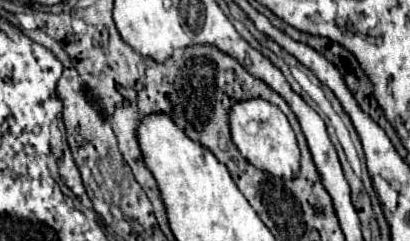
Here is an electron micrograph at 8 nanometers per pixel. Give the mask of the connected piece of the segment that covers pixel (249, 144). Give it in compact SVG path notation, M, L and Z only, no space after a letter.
M263 99L236 101L230 107L228 121L234 145L254 167L280 179L294 179L298 175L300 149L287 117L277 106Z

